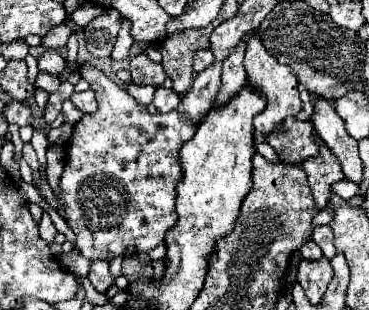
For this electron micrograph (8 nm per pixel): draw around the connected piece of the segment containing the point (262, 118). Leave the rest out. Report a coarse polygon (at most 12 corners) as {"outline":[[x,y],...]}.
{"outline":[[261,38],[245,46],[245,72],[267,106],[255,130],[273,132],[303,108],[293,68],[279,64]]}

